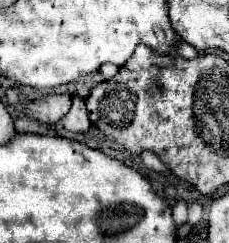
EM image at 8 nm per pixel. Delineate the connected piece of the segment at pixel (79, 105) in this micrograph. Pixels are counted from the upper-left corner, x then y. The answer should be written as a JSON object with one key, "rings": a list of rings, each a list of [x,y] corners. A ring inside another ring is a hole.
{"rings":[[[73,97],[73,105],[69,113],[61,119],[61,123],[67,131],[73,131],[73,133],[85,133],[91,127],[91,121],[87,117],[87,107],[81,97]]]}

